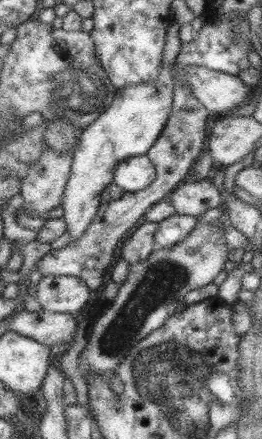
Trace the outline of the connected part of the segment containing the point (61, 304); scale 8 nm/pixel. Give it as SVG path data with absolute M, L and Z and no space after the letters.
M70 275L41 276L35 289L34 299L41 310L73 314L88 304L90 287L82 279Z

